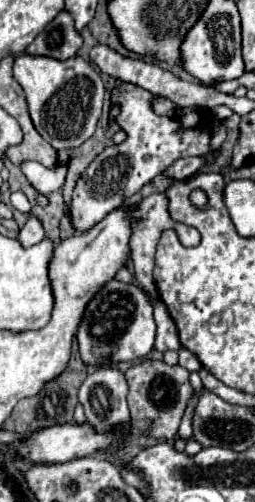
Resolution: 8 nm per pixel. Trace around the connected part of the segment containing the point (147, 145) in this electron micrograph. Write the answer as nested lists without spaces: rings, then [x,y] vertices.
[[[122,82],[112,90],[112,104],[116,106],[120,104],[120,110],[116,114],[116,124],[122,126],[122,130],[126,132],[126,140],[118,146],[104,148],[78,178],[72,196],[72,220],[76,232],[88,232],[108,212],[120,208],[124,200],[140,192],[144,184],[152,182],[160,172],[164,172],[174,160],[182,158],[182,146],[184,146],[184,156],[200,156],[208,164],[218,158],[220,150],[212,150],[210,146],[212,118],[206,110],[202,110],[200,126],[182,128],[182,122],[178,118],[158,116],[154,112],[152,108],[154,98],[156,96],[152,96],[148,90],[130,82]]]

